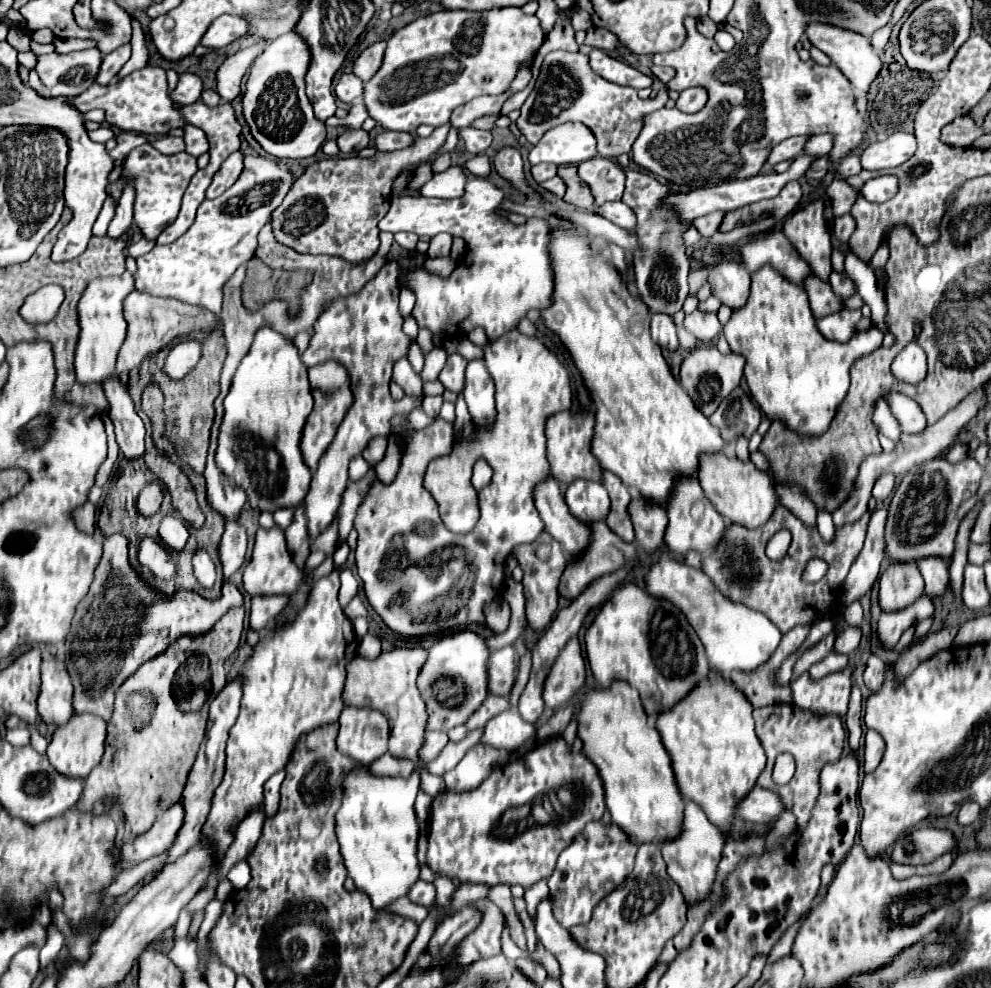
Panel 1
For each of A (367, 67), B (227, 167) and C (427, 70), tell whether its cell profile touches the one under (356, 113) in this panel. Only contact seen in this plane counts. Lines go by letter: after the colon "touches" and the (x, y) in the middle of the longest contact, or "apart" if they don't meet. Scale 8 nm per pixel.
A: apart
B: apart
C: touches (365, 107)

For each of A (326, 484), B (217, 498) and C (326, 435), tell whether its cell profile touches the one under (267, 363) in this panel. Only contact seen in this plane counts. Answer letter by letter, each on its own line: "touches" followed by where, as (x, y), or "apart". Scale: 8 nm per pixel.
A: touches (308, 489)
B: touches (225, 473)
C: touches (305, 423)

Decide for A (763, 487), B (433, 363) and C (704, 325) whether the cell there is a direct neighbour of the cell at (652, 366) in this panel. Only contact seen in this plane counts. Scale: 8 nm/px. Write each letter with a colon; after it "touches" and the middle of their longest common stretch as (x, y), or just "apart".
A: touches (703, 453)
B: apart
C: apart

